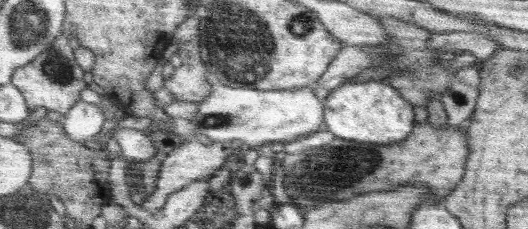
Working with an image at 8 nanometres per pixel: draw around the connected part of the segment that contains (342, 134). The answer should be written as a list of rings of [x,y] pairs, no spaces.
[[[384,81],[345,82],[330,91],[324,103],[327,104],[323,129],[338,138],[388,145],[408,139],[415,129],[413,105]]]

